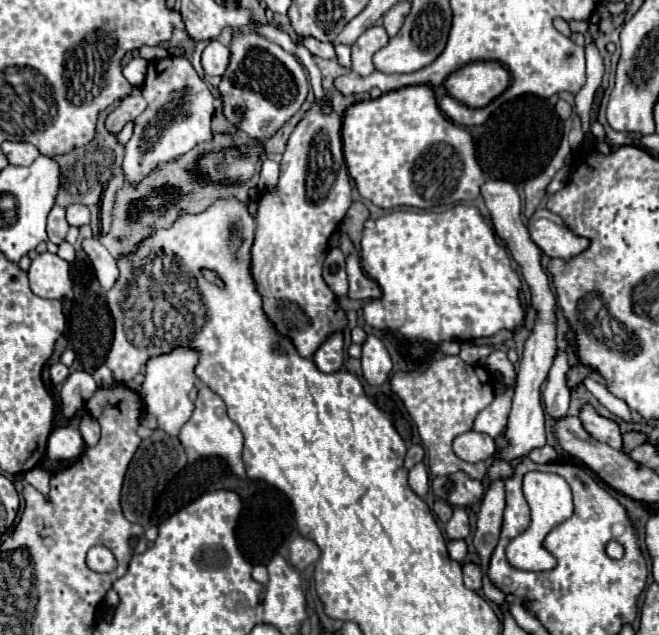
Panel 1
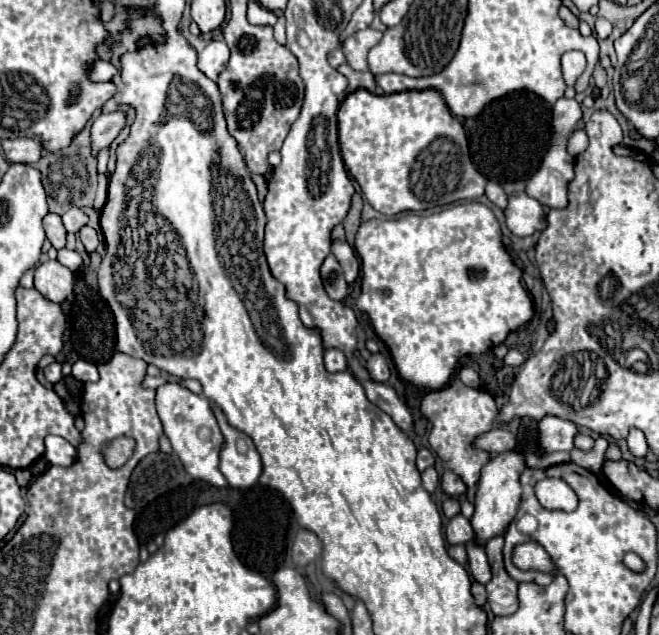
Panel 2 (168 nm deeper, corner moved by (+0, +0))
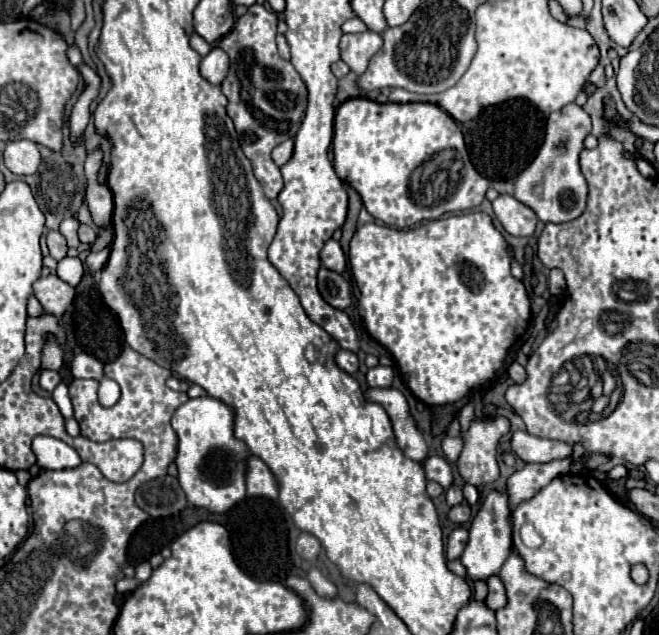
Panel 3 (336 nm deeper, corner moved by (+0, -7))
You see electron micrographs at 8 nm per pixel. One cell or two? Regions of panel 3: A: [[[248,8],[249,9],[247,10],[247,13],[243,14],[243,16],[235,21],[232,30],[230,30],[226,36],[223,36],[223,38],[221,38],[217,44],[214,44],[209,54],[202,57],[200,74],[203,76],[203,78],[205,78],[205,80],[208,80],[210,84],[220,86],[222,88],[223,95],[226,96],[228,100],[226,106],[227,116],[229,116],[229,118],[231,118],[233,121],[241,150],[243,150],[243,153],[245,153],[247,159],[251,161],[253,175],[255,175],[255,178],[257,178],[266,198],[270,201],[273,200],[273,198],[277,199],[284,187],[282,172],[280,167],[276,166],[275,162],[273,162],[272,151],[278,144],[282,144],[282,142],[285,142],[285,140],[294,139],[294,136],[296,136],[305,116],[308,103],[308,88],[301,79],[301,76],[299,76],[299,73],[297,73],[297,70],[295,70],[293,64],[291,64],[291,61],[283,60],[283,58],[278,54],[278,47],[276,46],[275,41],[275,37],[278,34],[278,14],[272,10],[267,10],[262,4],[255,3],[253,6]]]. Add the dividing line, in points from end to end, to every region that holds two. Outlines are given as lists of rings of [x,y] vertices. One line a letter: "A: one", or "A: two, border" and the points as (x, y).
A: two, border (216, 44), (229, 58), (228, 71), (220, 85)

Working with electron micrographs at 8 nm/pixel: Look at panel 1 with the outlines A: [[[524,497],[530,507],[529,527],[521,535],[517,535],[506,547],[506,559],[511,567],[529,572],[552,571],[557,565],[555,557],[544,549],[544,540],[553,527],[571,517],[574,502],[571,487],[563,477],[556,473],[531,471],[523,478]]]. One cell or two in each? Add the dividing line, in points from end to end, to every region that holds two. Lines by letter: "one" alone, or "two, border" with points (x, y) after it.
A: one

